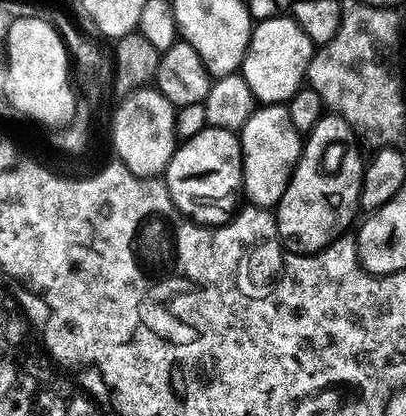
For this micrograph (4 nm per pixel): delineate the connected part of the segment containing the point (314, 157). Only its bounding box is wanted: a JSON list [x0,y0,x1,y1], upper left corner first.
[275,112,366,255]

